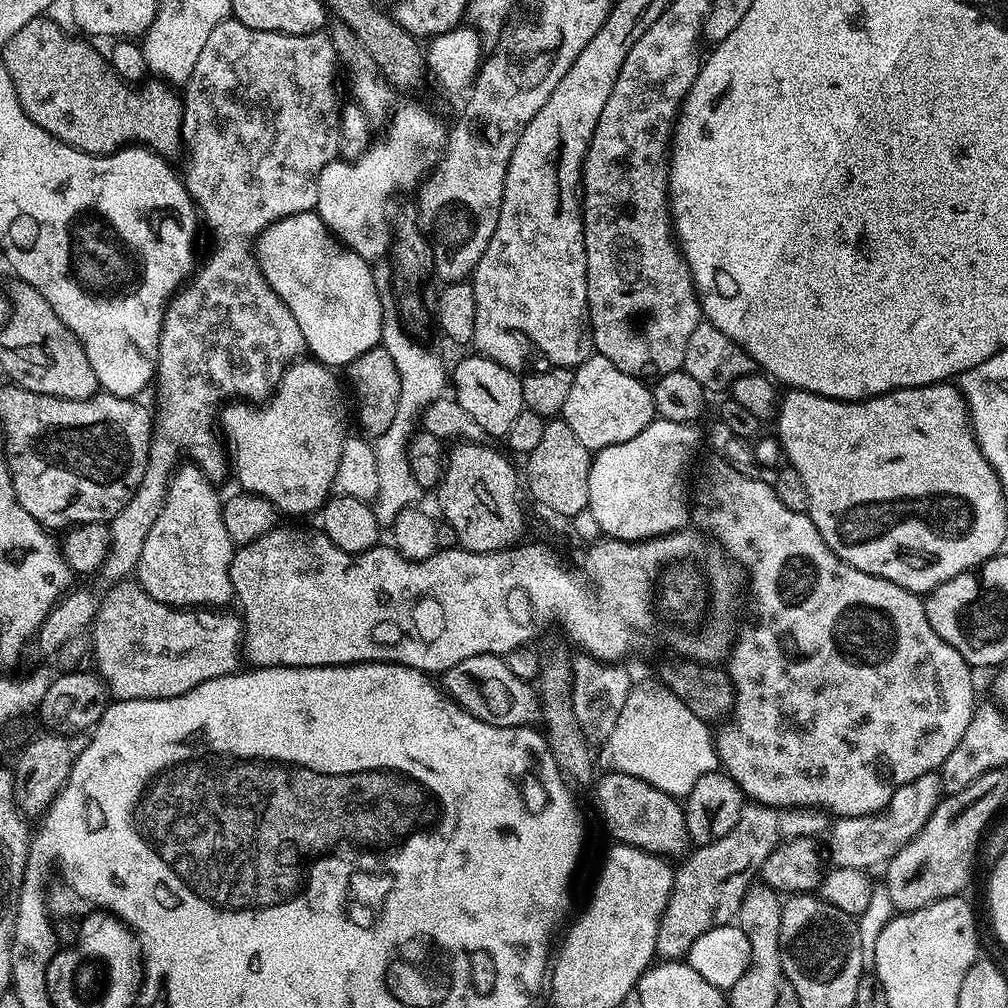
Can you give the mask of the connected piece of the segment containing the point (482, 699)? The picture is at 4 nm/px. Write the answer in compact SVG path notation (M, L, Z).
M474 654L474 658L466 658L442 673L442 687L467 712L482 722L490 722L490 726L532 726L542 712L537 689L529 681L518 678L504 656Z

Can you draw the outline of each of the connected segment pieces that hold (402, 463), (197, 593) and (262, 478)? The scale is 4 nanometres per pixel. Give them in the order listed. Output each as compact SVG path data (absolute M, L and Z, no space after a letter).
M381 258L372 264L372 277L374 278L374 286L378 290L378 302L382 302L382 318L384 325L382 326L382 334L380 335L383 347L388 349L390 358L393 359L394 366L400 375L401 392L398 398L397 413L394 420L387 427L386 432L382 433L374 440L374 458L378 464L378 490L375 503L380 504L396 504L395 506L412 506L417 503L416 500L422 496L422 490L418 486L418 482L414 482L414 474L410 474L410 458L408 457L408 441L412 439L418 428L418 421L421 419L424 409L429 408L435 400L441 399L446 392L446 368L440 362L439 358L432 352L427 352L423 343L417 342L412 337L406 335L404 328L400 325L400 320L396 316L396 303L394 302L394 294L392 293L392 261L388 258Z
M192 464L185 466L179 467L173 473L162 510L154 526L150 526L146 542L142 542L142 552L134 569L135 583L139 584L141 590L150 598L170 604L173 608L196 610L201 606L214 606L210 604L233 603L234 589L230 566L234 545L230 534L226 534L222 496L216 493L217 485L205 476L203 467Z
M304 358L285 368L284 376L267 404L257 407L260 408L257 412L252 409L255 407L236 402L229 407L232 409L228 413L223 413L222 430L224 428L228 434L226 444L230 449L230 464L236 467L236 480L244 487L241 489L245 493L265 496L281 513L289 512L292 516L304 516L307 512L316 514L324 507L344 449L344 423L348 420L344 413L344 392L336 376L333 369L315 359Z

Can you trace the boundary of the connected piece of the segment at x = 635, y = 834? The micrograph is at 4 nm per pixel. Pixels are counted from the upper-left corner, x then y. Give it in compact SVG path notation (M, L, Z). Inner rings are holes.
M608 770L608 773L598 780L595 781L596 804L600 807L604 828L613 836L611 839L615 843L644 848L655 856L665 858L680 858L689 851L691 836L681 801L677 797L663 793L642 778L615 770Z

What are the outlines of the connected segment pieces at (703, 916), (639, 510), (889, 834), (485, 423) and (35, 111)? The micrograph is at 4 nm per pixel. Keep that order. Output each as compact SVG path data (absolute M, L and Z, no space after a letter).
M755 802L745 803L740 812L738 822L730 834L718 838L709 844L693 847L683 857L681 868L677 867L673 873L670 896L659 920L658 935L655 939L656 956L664 962L670 960L681 961L687 957L688 951L698 942L702 934L720 924L730 924L737 919L739 904L748 887L757 879L762 862L770 858L770 854L784 840L793 840L799 836L819 837L819 832L824 828L825 813L811 808L771 808L769 804Z
M657 418L646 426L646 430L642 430L642 434L634 434L634 438L630 438L630 442L618 442L614 446L606 446L605 448L599 449L593 455L592 465L590 466L590 494L588 495L587 509L593 512L595 521L598 522L600 531L605 537L613 540L627 540L629 542L653 540L656 536L668 536L672 532L679 532L689 523L690 496L687 491L684 493L684 475L688 472L688 463L691 462L692 455L696 452L696 447L702 444L701 433L699 436L695 432L696 430L691 424L679 424L678 422L670 422L669 420Z
M939 771L922 774L914 782L906 782L892 796L887 809L875 816L841 816L832 828L832 856L835 867L873 870L888 861L912 841L926 826L934 810L940 805L942 789Z
M471 354L465 360L456 364L456 369L450 372L450 388L454 391L454 399L486 430L489 438L507 437L510 426L518 419L524 409L522 398L522 379L517 373L510 371L506 366L494 362L490 358L479 354Z
M47 15L34 18L30 22L26 22L26 26L22 26L22 30L18 30L18 34L14 34L14 38L10 38L2 45L2 62L6 66L6 70L10 74L10 78L14 82L14 90L18 94L18 102L22 106L22 110L30 117L35 124L42 126L42 130L46 130L54 138L58 138L62 143L68 144L71 148L77 148L80 152L89 152L91 156L107 156L111 153L120 151L121 148L127 148L129 146L139 146L141 148L150 148L158 156L165 158L171 157L171 152L182 148L182 121L184 118L184 105L181 97L176 96L171 87L167 83L161 82L159 79L152 78L147 82L141 83L139 86L133 86L119 76L114 71L110 63L109 57L104 56L95 48L95 43L89 42L87 39L81 38L79 35L67 36L54 21L48 20Z

